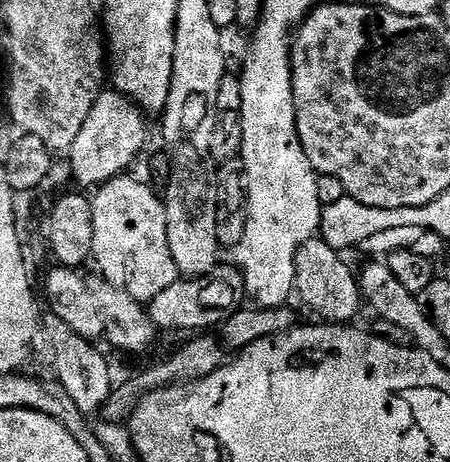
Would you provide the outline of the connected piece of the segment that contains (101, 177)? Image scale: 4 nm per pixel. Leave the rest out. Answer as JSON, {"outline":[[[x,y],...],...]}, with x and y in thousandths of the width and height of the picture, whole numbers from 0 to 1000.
{"outline":[[[249,190],[227,193],[202,234],[202,251],[184,260],[184,279],[149,335],[164,381],[204,407],[222,407],[249,385],[271,383],[322,316],[322,297],[331,290],[322,262],[324,249],[293,212]]]}

